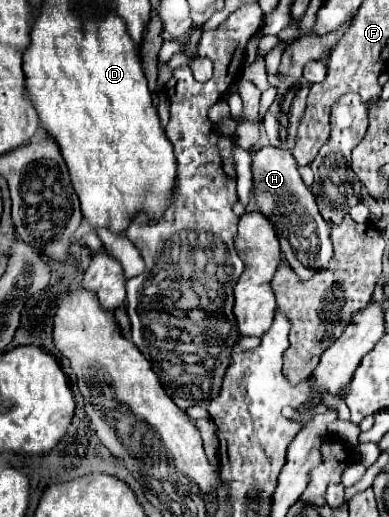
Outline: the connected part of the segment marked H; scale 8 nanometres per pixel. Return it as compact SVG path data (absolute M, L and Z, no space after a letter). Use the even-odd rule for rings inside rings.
M265 144L253 152L253 200L257 204L257 210L273 224L281 254L301 278L313 276L317 268L313 262L329 262L329 258L333 258L329 224L319 214L315 196L303 184L297 162L289 150Z

